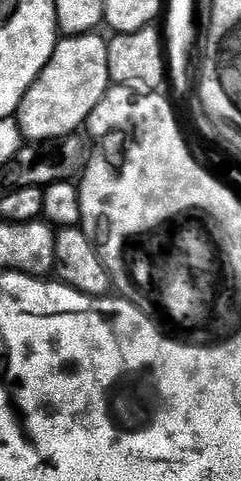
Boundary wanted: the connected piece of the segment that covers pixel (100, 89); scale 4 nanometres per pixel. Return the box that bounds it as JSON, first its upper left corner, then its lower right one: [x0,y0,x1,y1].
[17,31,112,143]

